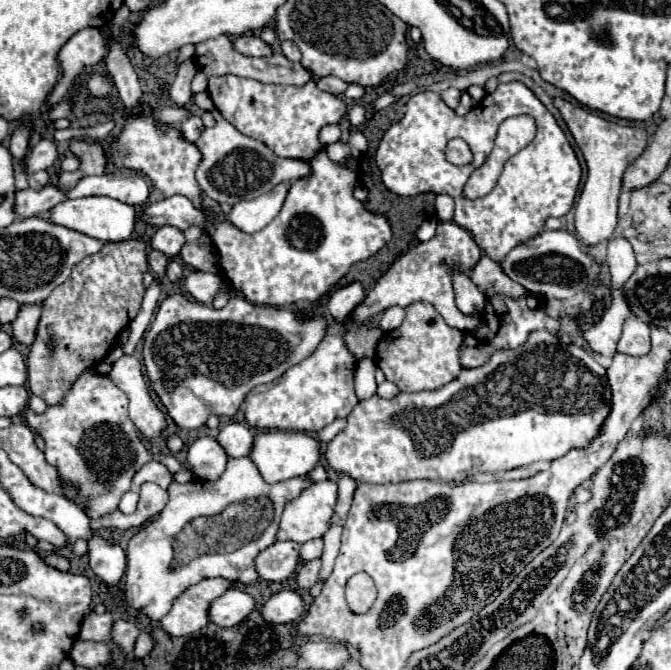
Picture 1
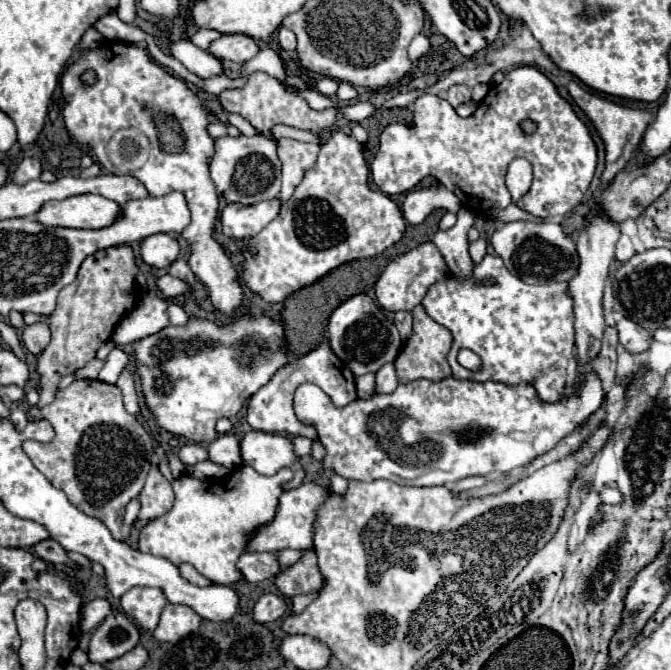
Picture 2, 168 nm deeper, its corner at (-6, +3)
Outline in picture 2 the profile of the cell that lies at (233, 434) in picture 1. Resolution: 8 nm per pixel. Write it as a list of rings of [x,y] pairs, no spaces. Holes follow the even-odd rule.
[[[221,434],[209,444],[209,460],[217,462],[229,470],[241,466],[241,436],[239,434]]]

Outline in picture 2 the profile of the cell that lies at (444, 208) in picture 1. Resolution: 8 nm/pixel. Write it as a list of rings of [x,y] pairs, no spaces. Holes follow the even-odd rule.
[[[440,182],[429,188],[409,191],[401,210],[408,224],[417,225],[424,222],[429,213],[438,208],[445,208],[453,214],[457,214],[461,208],[459,198],[447,188],[443,188]]]

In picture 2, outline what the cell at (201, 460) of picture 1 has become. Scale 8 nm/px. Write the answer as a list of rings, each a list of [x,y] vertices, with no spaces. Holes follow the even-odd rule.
[[[185,444],[179,448],[179,458],[183,464],[197,464],[209,458],[209,452],[201,444]]]

